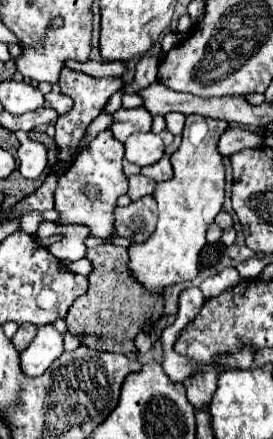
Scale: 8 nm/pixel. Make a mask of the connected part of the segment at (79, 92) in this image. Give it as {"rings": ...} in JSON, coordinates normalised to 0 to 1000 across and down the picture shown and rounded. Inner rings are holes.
{"rings":[[[231,157],[223,171],[216,171],[216,198],[223,198],[223,212],[253,216],[275,230],[267,248],[245,262],[231,262],[231,267],[216,267],[201,276],[201,326],[216,335],[216,367],[253,367],[260,353],[275,349],[297,312],[311,308],[319,285],[370,257],[370,248],[392,235],[392,226],[414,212],[451,203],[451,180],[436,180],[436,175],[370,175],[370,180],[348,180],[348,175],[326,175],[326,171],[260,162],[260,157]]]}

